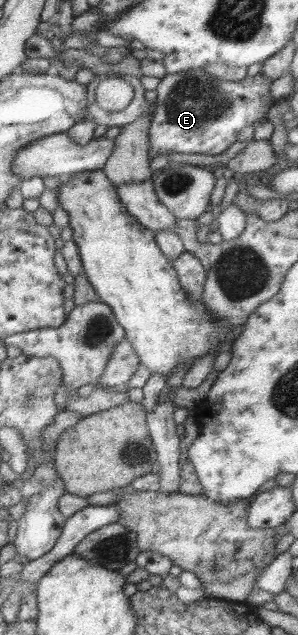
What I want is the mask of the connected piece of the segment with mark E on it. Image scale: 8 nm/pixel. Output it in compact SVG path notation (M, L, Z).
M188 69L178 73L168 73L160 79L156 86L155 106L151 111L148 133L149 161L154 155L166 153L202 153L208 155L220 154L236 142L236 134L242 127L252 126L254 121L266 119L266 112L271 106L271 81L264 75L250 77L247 75L241 81L222 81L216 79L203 69Z

